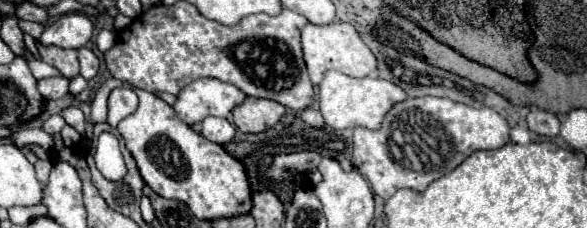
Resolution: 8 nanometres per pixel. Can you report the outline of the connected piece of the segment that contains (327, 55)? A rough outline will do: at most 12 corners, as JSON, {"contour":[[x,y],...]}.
{"contour":[[307,23],[303,59],[313,85],[329,69],[367,77],[375,55],[351,23]]}

